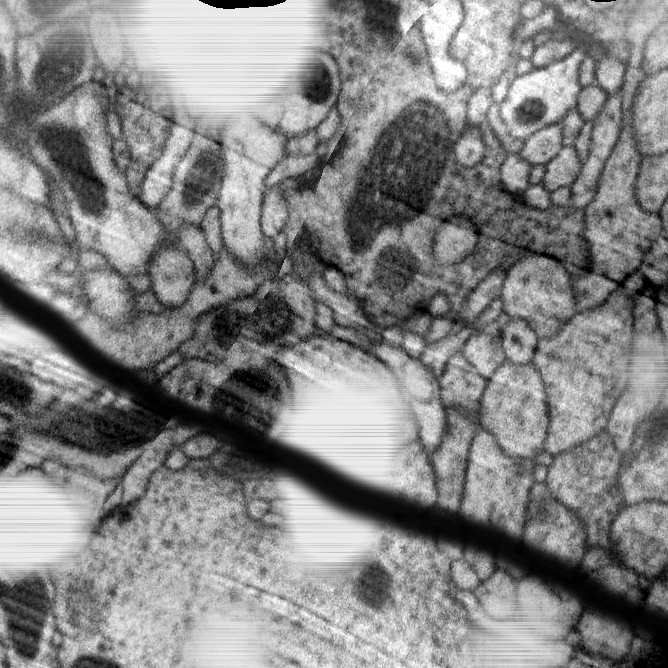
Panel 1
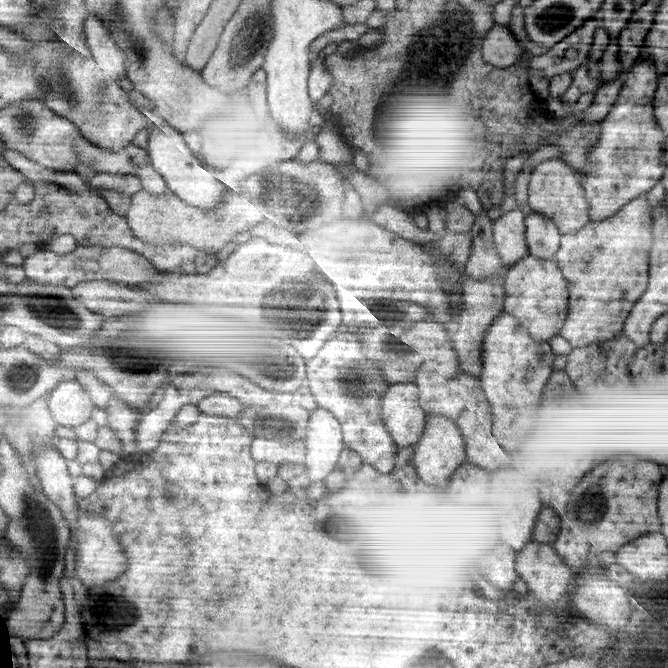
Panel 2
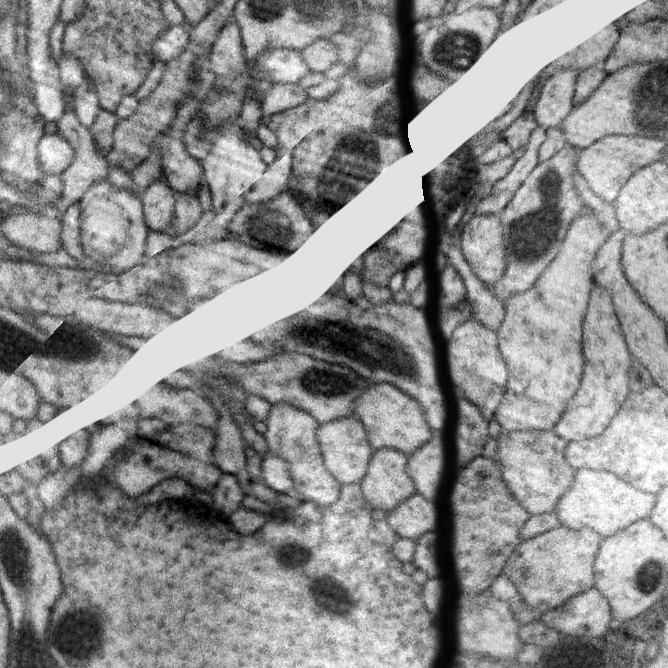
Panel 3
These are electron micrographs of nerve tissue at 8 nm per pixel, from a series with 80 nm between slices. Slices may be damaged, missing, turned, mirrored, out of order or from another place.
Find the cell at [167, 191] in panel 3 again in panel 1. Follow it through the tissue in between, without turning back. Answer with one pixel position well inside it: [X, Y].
[172, 274]

